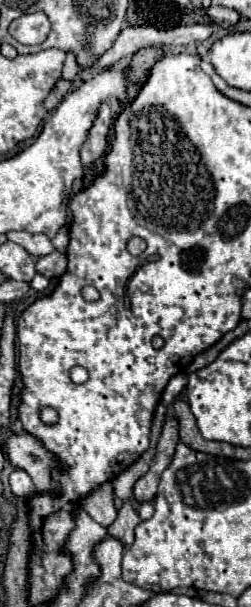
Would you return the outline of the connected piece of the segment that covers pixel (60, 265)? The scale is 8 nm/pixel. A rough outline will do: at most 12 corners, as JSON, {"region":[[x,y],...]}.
{"region":[[52,251],[36,261],[36,273],[60,277],[68,267],[64,253]]}

